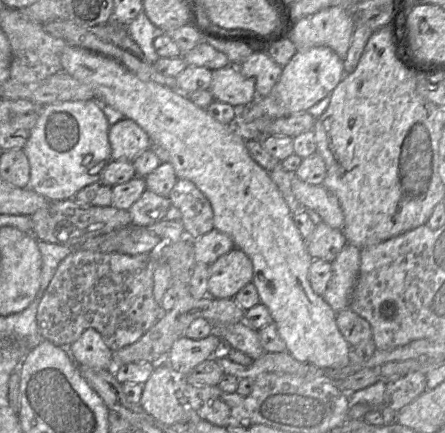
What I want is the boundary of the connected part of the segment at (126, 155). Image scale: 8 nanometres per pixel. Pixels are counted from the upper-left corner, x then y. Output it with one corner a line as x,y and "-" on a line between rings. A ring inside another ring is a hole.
128,118
111,125
108,137
112,160
133,161
151,144
147,133
135,121

